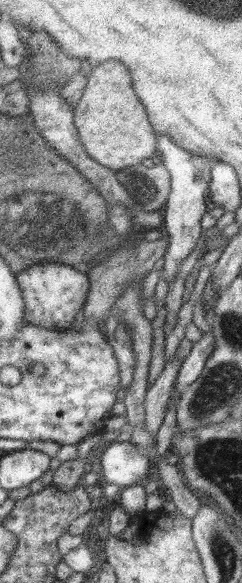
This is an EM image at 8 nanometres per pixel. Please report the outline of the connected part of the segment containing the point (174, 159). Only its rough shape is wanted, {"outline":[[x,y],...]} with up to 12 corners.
{"outline":[[158,135],[168,283],[196,246],[211,162]]}

